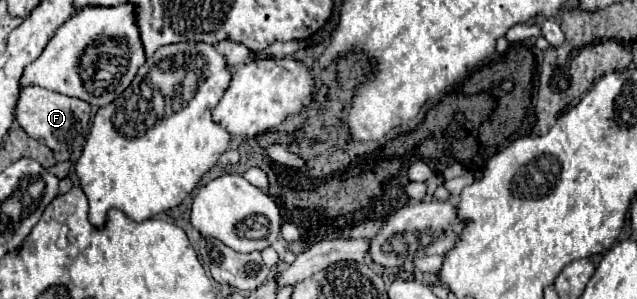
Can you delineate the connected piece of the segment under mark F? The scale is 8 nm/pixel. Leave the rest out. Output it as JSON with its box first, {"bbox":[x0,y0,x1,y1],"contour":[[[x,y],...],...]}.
{"bbox":[16,86,90,154],"contour":[[[24,86],[20,90],[16,106],[16,120],[28,136],[32,136],[38,142],[44,142],[56,154],[72,154],[74,150],[80,150],[86,142],[90,130],[90,104],[40,86]]]}

